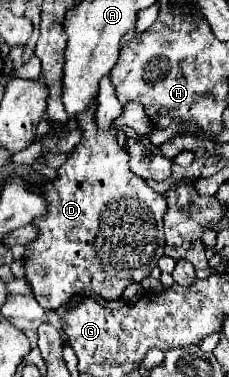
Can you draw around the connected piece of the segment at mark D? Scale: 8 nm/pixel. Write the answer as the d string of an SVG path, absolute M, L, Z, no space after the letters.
M95 107L89 109L87 113L81 113L79 115L79 127L83 129L83 137L81 137L81 143L75 147L75 151L69 155L67 163L63 163L59 167L59 177L53 181L53 183L45 183L45 197L47 197L47 215L41 217L39 221L35 221L35 225L39 227L39 237L31 243L27 243L27 255L25 255L25 279L31 283L31 289L33 289L33 295L35 299L39 301L41 307L45 309L57 309L61 305L65 305L69 301L71 295L79 293L79 291L91 291L107 301L111 299L119 299L121 293L125 291L127 285L131 283L139 283L143 277L147 277L151 273L153 267L157 267L157 261L159 257L163 255L163 245L165 245L165 237L163 237L163 215L167 213L167 199L153 191L141 177L137 177L131 167L129 167L129 155L119 147L117 143L117 133L115 129L111 127L109 131L99 131L95 127Z

